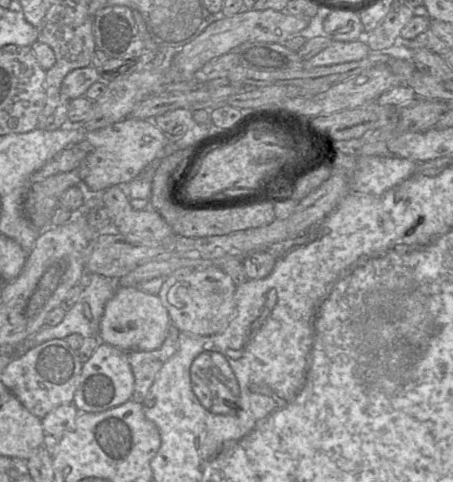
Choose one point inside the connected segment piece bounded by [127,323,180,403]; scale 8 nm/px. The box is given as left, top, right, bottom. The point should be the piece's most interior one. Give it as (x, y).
(145, 365)

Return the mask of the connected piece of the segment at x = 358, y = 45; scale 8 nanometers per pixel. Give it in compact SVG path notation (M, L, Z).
M364 37L350 42L331 41L328 47L304 62L305 69L358 61L370 52Z

